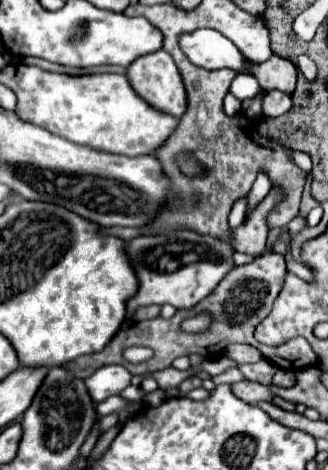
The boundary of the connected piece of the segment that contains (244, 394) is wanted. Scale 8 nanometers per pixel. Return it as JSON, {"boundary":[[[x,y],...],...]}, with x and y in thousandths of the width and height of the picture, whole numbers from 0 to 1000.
{"boundary":[[[744,809],[744,813],[726,813],[726,817],[707,817],[707,830],[750,860],[780,860],[793,851],[811,851],[811,855],[829,855],[829,860],[848,860],[848,864],[860,860],[860,851],[841,838],[829,838],[829,830],[817,821],[799,821],[787,813]]]}

